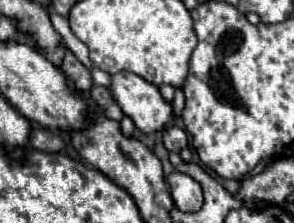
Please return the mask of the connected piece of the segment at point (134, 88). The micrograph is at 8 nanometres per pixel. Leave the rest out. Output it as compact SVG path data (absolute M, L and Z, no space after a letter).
M121 71L111 75L109 89L123 115L143 133L159 131L173 119L171 105L165 103L159 89L135 73Z

